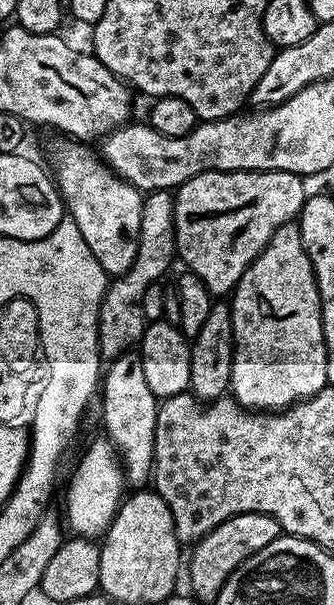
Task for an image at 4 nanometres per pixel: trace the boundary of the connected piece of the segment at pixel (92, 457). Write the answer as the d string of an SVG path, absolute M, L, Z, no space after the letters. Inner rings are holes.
M95 440L83 452L83 457L75 464L71 472L71 481L67 484L67 512L65 508L65 524L71 528L76 537L99 538L107 531L115 512L124 499L125 481L123 465L110 440Z

